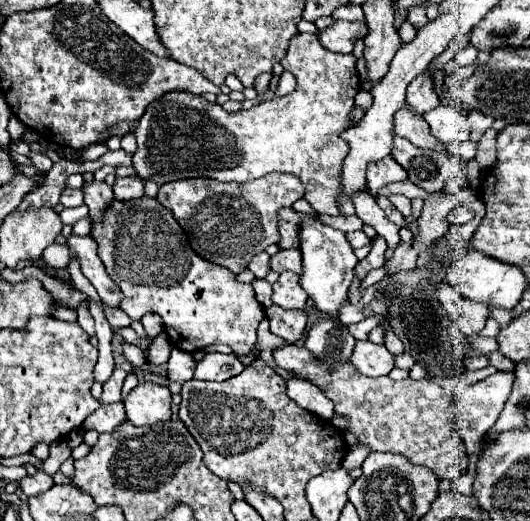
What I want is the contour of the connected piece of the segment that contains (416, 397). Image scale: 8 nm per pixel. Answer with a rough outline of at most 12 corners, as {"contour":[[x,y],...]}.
{"contour":[[302,345],[274,363],[312,381],[372,451],[438,479],[468,467],[458,379],[366,377]]}

